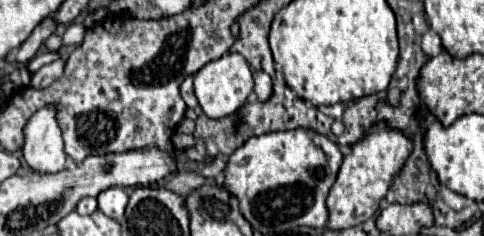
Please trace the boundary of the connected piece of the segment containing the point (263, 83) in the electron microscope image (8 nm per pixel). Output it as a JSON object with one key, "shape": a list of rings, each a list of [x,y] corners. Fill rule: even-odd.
{"shape":[[[259,72],[255,78],[255,94],[259,96],[261,102],[267,102],[273,94],[273,84],[271,84],[271,76],[265,72]]]}

